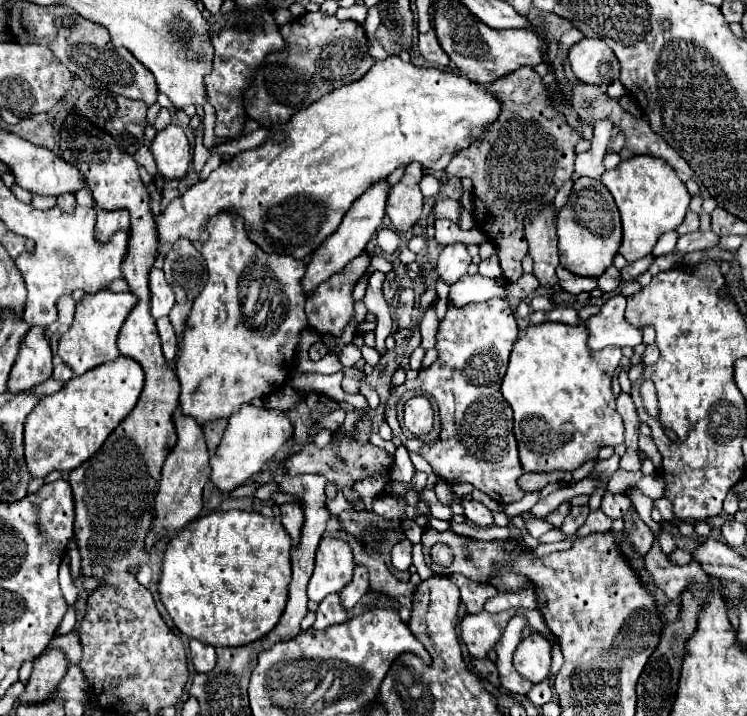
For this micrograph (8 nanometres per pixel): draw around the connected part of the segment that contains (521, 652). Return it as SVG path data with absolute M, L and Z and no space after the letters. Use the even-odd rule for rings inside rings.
M534 633L530 639L524 639L514 653L516 671L534 685L542 683L550 675L550 665L550 643L538 633Z

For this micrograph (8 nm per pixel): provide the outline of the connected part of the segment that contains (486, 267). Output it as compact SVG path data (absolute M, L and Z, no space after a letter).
M492 253L490 259L482 259L480 261L480 273L484 277L502 277L502 269L500 269L500 263L498 263L498 255Z

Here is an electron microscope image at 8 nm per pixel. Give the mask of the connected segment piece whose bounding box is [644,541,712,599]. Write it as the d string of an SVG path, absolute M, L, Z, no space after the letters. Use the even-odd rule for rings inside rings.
M654 541L644 561L650 577L670 599L678 599L678 595L682 593L682 587L688 587L690 583L700 583L706 587L712 585L712 577L704 573L698 561L692 561L690 565L680 567L668 559L668 555L660 549L658 541Z

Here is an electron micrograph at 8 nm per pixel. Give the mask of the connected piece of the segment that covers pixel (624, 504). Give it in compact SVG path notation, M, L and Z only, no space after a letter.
M606 493L602 497L602 511L612 517L612 519L618 519L622 515L626 515L628 511L632 509L632 503L626 495L614 495L614 493Z

